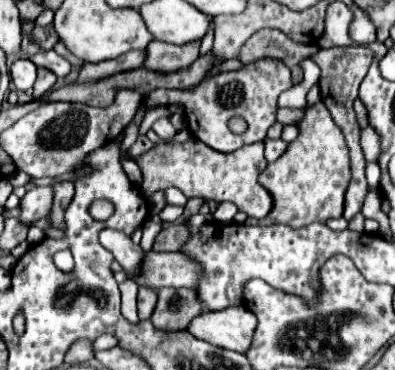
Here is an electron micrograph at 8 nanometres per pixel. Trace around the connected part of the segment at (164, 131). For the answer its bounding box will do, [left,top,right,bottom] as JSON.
[152,117,174,137]

